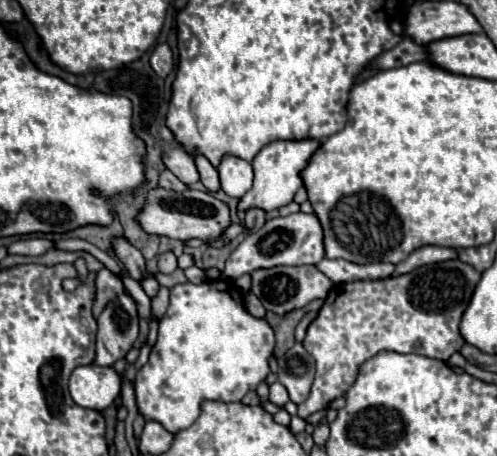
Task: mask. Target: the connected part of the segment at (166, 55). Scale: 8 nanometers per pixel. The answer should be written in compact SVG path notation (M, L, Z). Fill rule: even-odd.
M158 44L150 54L150 66L160 78L166 78L174 70L172 48L168 44Z

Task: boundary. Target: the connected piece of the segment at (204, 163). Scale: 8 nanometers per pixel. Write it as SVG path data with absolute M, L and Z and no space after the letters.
M194 156L196 160L196 168L200 172L200 182L206 186L208 192L216 194L220 190L220 180L218 180L218 170L202 156Z

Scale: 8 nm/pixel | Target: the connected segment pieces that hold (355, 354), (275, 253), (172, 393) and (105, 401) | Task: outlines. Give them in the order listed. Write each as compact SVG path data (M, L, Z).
M446 260L396 278L336 284L302 342L316 360L316 378L308 400L298 404L298 416L308 418L334 398L344 396L356 382L360 366L384 350L448 360L464 346L458 324L478 280L480 272L470 264Z
M298 212L284 218L282 216L272 218L264 224L262 230L246 236L226 260L226 268L222 276L226 280L236 280L238 276L260 268L304 266L304 264L316 264L322 258L324 258L324 246L322 246L322 228L318 226L318 218L314 218L314 214Z
M204 280L202 284L178 284L170 292L170 306L160 320L158 340L150 352L150 360L138 370L134 390L136 404L146 422L158 422L168 432L192 426L202 412L202 402L238 402L270 374L270 356L274 350L274 330L264 318L252 316L242 302L242 294L234 282Z
M78 366L70 376L70 394L82 408L106 410L120 394L122 376L112 366Z

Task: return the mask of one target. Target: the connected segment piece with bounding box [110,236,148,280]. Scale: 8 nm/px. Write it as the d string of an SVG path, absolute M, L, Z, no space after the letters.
M112 236L110 242L112 242L112 250L114 250L116 258L126 266L128 274L134 280L140 280L140 278L148 276L146 274L146 262L144 262L142 252L126 236Z

